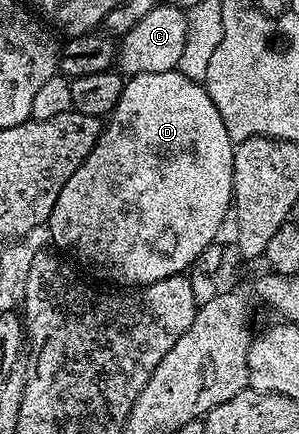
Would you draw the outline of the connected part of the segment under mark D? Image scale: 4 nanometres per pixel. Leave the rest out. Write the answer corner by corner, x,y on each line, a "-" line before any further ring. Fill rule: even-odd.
178,68
169,71
168,74
136,74
133,80
124,85
123,94
112,108
109,121
104,125
103,132
99,135
99,142
93,148
93,152
89,152
89,156
83,161
81,168
77,168
77,172
73,172
73,176
69,176
65,188
61,188
61,196
57,196
57,204
53,204
49,223
52,240
60,246
58,249
64,255
72,254
72,256
67,255
72,259
84,258
88,268
97,277
104,278
107,281
104,283
114,284
119,288
148,286
157,280
165,280
174,274
190,271
198,263
201,252
205,252
205,248
209,248
209,244
220,237
219,229
222,228
226,218
228,221
229,211
233,206
235,146
225,128
225,120
221,120
221,112
217,112
217,104
213,104
206,85
189,80
189,76
182,74

